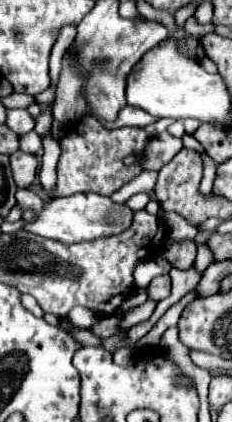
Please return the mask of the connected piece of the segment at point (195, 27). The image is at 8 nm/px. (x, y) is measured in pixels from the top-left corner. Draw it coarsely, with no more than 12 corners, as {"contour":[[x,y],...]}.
{"contour":[[194,17],[184,23],[194,39],[202,39],[204,35],[214,31],[214,25],[200,25]]}

